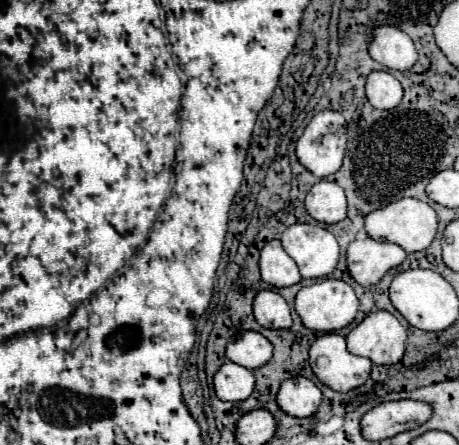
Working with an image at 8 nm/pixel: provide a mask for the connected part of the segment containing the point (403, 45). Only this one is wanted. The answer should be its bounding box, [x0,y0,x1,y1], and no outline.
[370,26,418,70]

